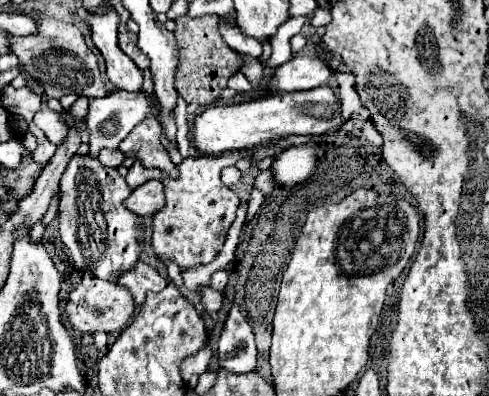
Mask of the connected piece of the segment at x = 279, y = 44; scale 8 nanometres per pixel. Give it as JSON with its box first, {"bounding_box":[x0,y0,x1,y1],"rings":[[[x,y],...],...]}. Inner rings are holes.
{"bounding_box":[262,17,306,73],"rings":[[[296,17],[296,21],[286,21],[286,23],[282,23],[276,29],[276,33],[270,39],[270,43],[272,43],[272,55],[270,55],[268,61],[262,63],[264,69],[266,69],[266,73],[270,73],[276,67],[284,65],[292,57],[292,53],[290,53],[290,37],[296,35],[296,33],[300,33],[300,29],[302,29],[304,23],[306,23],[306,17]]]}

